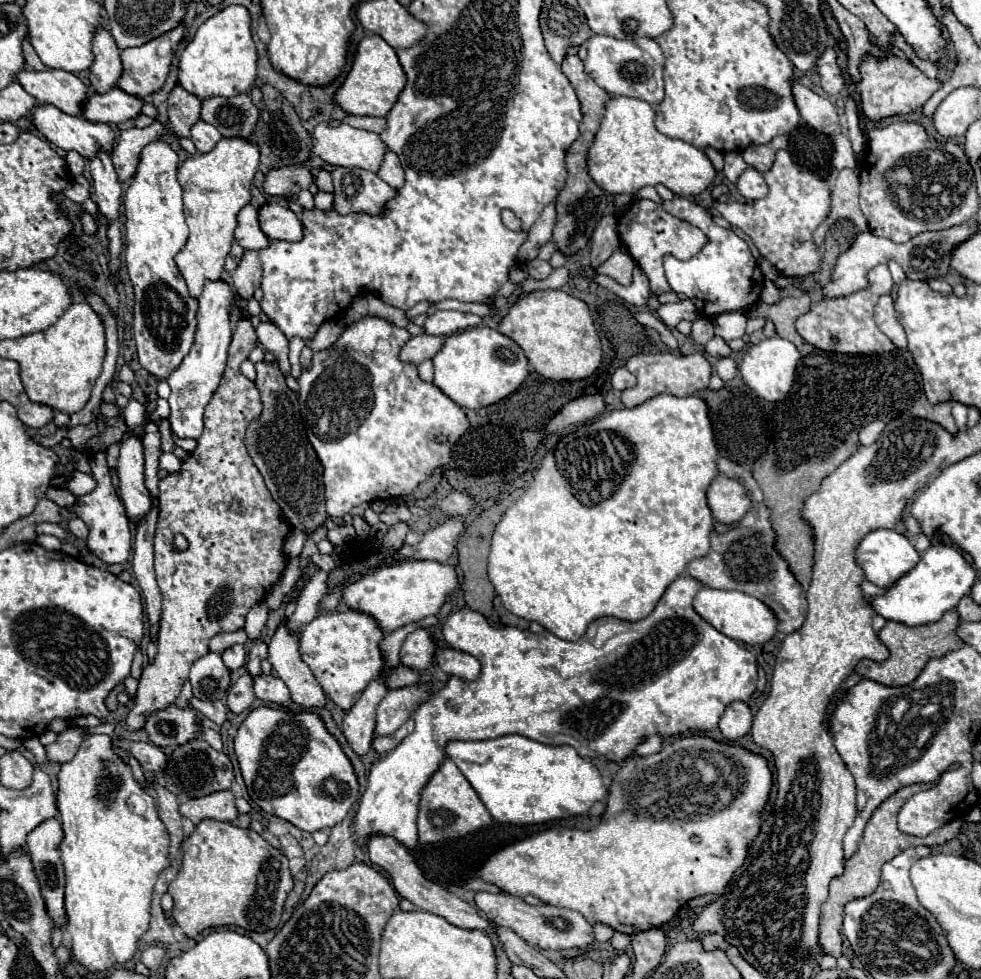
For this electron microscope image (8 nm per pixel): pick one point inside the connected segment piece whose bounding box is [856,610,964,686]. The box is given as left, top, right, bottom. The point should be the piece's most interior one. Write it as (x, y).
(910, 648)

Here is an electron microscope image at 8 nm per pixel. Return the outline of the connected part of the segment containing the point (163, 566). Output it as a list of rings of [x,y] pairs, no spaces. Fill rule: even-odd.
[[[248,320],[236,322],[232,344],[228,350],[226,370],[222,374],[218,390],[214,392],[212,400],[204,410],[204,434],[196,440],[198,446],[190,454],[190,458],[182,462],[182,470],[176,474],[168,474],[164,480],[160,480],[160,494],[158,494],[160,516],[154,538],[154,552],[156,552],[154,568],[162,592],[158,654],[142,670],[142,678],[138,682],[138,694],[134,698],[134,708],[126,718],[128,730],[132,732],[142,730],[150,714],[154,714],[156,710],[164,710],[176,702],[184,680],[188,678],[192,662],[196,662],[200,654],[206,654],[208,640],[220,632],[232,632],[244,628],[244,620],[250,606],[264,600],[266,592],[278,582],[286,566],[286,558],[282,554],[282,542],[290,532],[290,526],[284,520],[278,504],[270,498],[270,492],[244,446],[246,426],[262,412],[260,394],[254,382],[250,382],[246,376],[240,374],[240,362],[248,358],[250,350],[256,344],[258,340],[250,322]],[[178,532],[184,534],[190,542],[190,548],[186,552],[172,550],[172,538]]]

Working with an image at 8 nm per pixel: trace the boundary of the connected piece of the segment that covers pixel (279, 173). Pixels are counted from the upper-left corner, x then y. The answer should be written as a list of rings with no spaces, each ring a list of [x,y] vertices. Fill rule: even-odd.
[[[314,158],[312,162],[304,162],[304,166],[284,166],[284,170],[272,170],[272,174],[266,174],[264,178],[264,194],[284,198],[288,208],[296,214],[300,214],[300,206],[292,202],[294,196],[300,194],[300,188],[308,188],[314,182],[312,168],[320,167],[327,170],[334,170],[334,166]]]

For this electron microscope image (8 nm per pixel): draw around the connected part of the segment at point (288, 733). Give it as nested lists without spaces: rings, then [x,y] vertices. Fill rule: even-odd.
[[[254,708],[238,728],[234,750],[250,798],[264,812],[284,818],[304,832],[336,826],[360,796],[352,762],[314,712]]]

